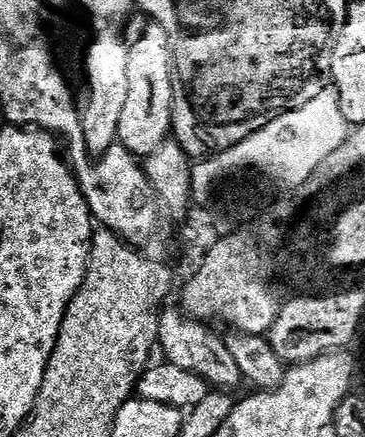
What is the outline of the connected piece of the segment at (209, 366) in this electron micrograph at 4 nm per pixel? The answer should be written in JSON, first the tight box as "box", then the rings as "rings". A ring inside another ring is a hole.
{"box":[157,308,243,391],"rings":[[[162,308],[157,332],[157,345],[165,352],[164,360],[175,367],[183,367],[183,371],[199,375],[214,390],[233,391],[237,384],[242,384],[243,378],[239,366],[235,363],[231,351],[227,351],[225,337],[209,329],[213,327],[206,322],[190,317],[184,308],[169,308]]]}

